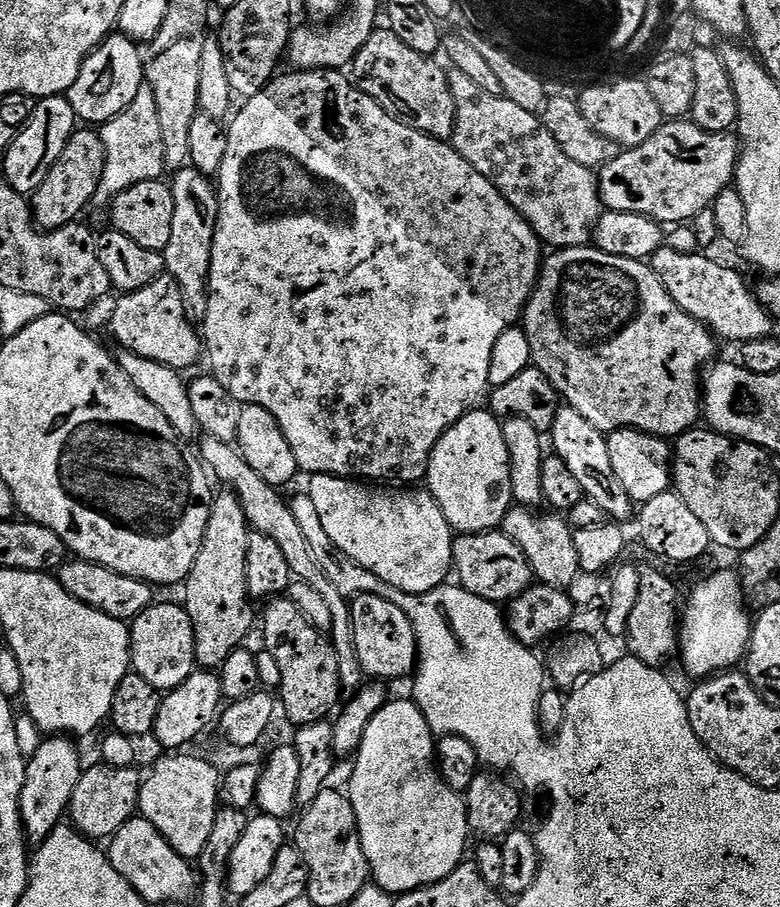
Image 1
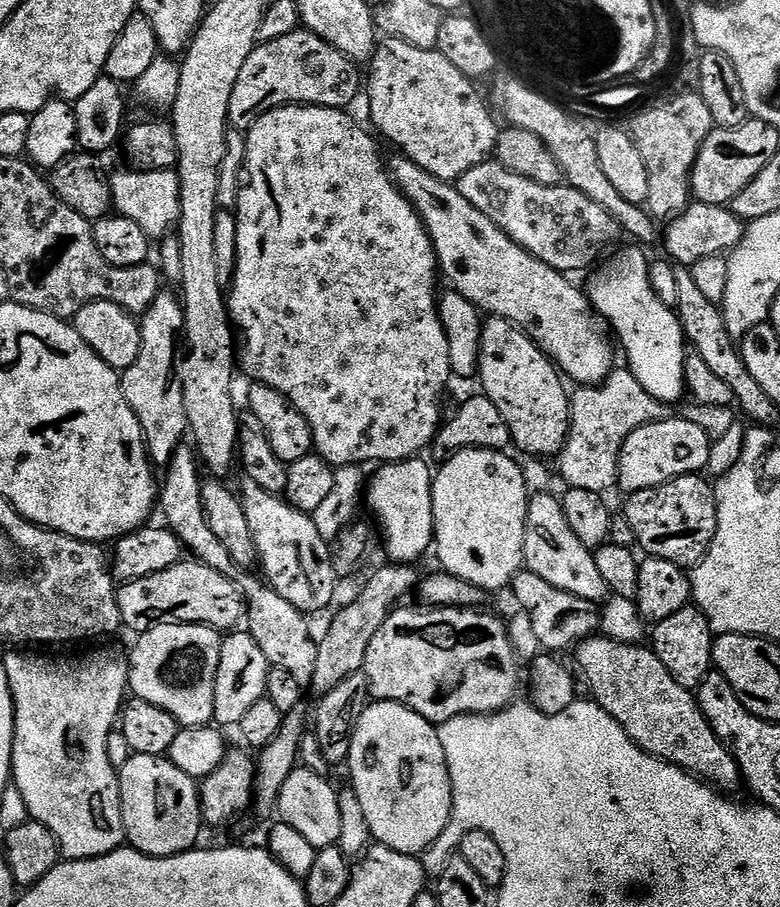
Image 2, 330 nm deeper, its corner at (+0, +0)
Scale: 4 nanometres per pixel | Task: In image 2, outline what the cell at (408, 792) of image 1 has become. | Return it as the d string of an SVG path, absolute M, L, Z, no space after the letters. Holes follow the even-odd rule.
M376 700L369 703L356 718L356 723L352 729L352 745L350 754L346 761L346 769L352 775L350 786L358 794L358 802L362 805L362 811L366 813L366 826L370 826L373 841L390 850L398 850L407 856L419 857L420 852L424 852L444 831L449 831L452 822L452 777L450 770L446 766L446 750L442 750L442 742L437 725L431 724L422 714L407 708L405 704L395 704L389 700Z

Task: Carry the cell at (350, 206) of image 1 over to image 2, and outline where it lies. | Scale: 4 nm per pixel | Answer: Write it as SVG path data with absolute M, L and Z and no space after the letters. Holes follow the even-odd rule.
M290 104L287 108L276 108L273 112L262 114L262 118L258 118L258 122L247 129L248 149L234 209L238 226L236 273L232 276L230 291L226 296L228 314L238 341L239 371L245 372L249 381L278 390L278 394L286 397L300 411L312 431L315 455L322 457L335 469L351 464L397 464L399 460L419 457L423 453L420 451L435 441L440 430L440 403L444 400L448 380L453 379L450 344L446 342L440 321L436 292L438 265L432 240L416 209L392 183L389 169L385 161L384 164L380 161L380 152L372 141L373 133L367 127L359 128L348 115L347 111L338 108L310 108L302 104Z

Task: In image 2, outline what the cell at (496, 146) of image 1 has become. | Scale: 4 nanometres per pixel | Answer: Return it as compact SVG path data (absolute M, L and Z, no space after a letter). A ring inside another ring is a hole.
M495 158L474 166L474 170L466 170L466 174L455 181L455 186L474 210L482 210L482 214L486 214L486 218L490 218L490 222L494 222L494 226L503 230L518 246L559 272L587 273L601 263L605 253L621 243L618 222L602 206L590 202L590 198L563 182L542 186L522 178Z

